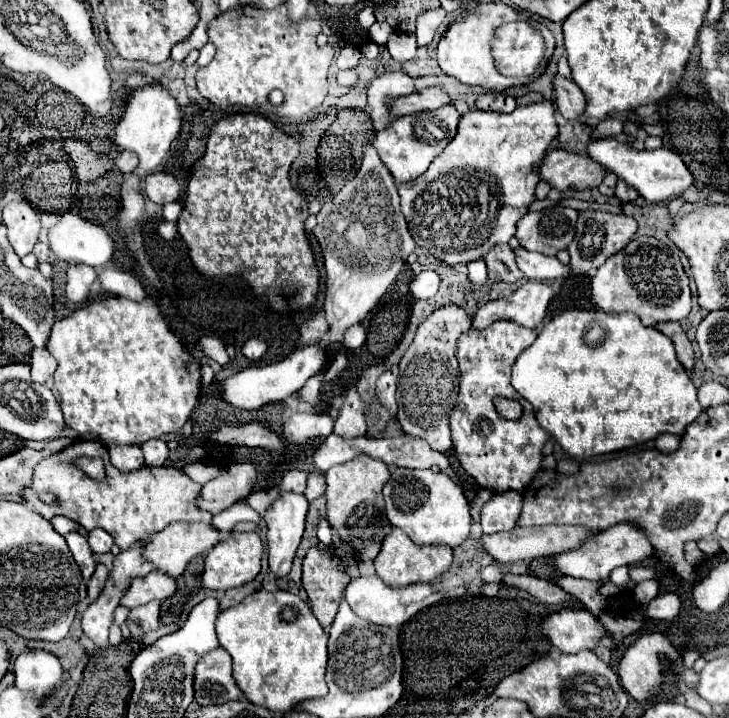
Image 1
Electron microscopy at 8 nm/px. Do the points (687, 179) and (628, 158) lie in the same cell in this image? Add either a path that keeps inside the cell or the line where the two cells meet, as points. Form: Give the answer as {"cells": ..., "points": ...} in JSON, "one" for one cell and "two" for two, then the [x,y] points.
{"cells":"one","points":[[659,165]]}

